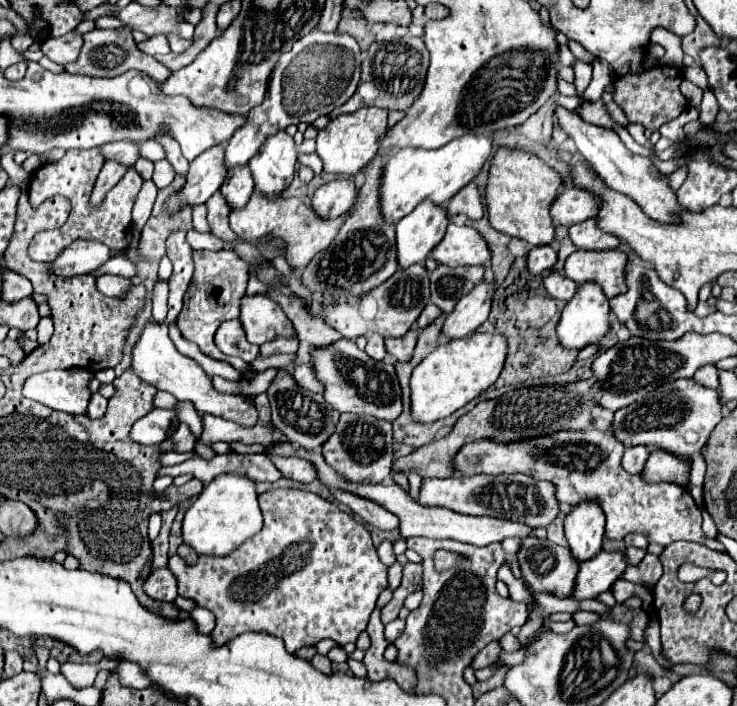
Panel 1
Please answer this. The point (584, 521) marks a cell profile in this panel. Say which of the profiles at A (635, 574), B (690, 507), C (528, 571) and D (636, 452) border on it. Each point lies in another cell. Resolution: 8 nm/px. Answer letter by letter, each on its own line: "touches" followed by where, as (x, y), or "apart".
A: apart
B: touches (599, 508)
C: touches (571, 555)
D: apart

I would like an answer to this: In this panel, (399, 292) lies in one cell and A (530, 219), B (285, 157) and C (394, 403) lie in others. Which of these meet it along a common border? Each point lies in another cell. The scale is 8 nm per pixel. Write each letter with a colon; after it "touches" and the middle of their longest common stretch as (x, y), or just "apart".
A: apart
B: apart
C: touches (348, 338)

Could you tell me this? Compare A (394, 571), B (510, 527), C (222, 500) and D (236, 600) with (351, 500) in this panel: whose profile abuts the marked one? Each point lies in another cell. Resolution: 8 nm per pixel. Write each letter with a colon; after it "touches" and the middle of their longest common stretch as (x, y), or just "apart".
A: apart
B: touches (372, 501)
C: apart
D: touches (356, 516)

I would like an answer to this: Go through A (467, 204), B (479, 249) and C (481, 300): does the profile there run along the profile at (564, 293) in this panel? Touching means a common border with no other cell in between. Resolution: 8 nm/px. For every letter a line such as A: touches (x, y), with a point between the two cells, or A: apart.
A: apart
B: apart
C: apart

